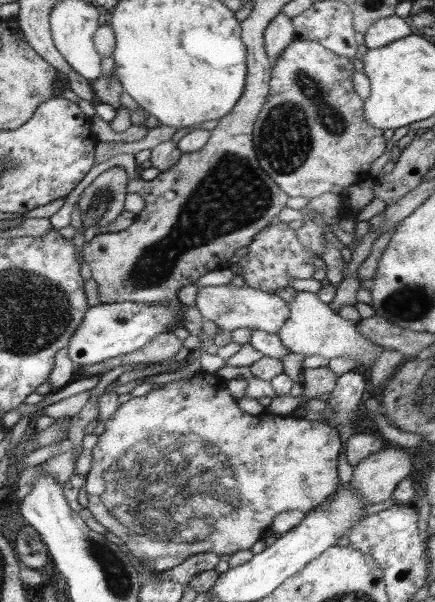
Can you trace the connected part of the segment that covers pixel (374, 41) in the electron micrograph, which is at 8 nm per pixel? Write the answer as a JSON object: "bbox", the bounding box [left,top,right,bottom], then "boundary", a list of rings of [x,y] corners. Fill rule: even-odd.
{"bbox":[365,16,411,50],"boundary":[[[389,16],[373,22],[373,26],[367,28],[365,32],[365,46],[367,50],[371,48],[383,48],[395,40],[403,40],[405,36],[411,36],[411,28],[405,24],[403,18],[399,16]]]}

